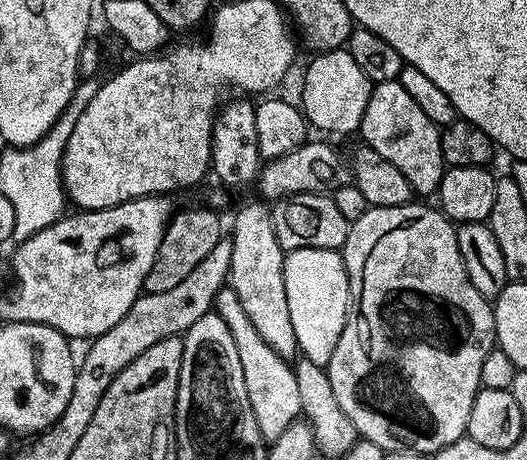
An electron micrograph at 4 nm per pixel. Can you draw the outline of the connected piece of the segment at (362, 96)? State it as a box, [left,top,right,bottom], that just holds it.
[298,48,374,135]

